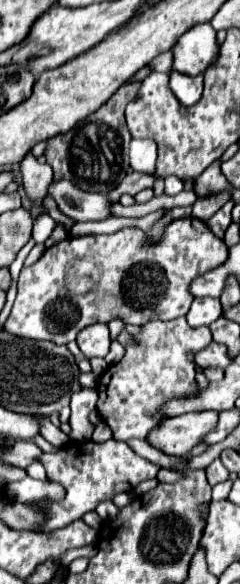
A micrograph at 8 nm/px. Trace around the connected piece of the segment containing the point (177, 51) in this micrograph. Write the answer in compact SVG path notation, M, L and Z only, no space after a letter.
M196 24L172 46L172 70L188 76L204 74L216 54L216 32L210 24Z

